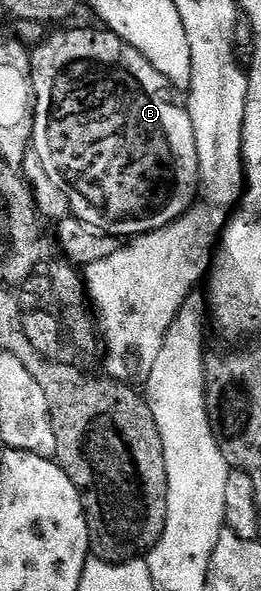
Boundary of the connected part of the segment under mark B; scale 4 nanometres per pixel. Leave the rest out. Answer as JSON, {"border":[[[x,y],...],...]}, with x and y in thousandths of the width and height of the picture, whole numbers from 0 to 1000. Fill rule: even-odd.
{"border":[[[414,47],[387,51],[249,51],[238,58],[176,63],[123,86],[126,100],[126,157],[134,161],[134,198],[126,203],[123,252],[138,266],[157,269],[165,284],[188,293],[184,306],[203,308],[249,327],[264,340],[276,367],[318,372],[333,379],[364,379],[364,386],[395,386],[395,393],[433,398],[452,406],[506,406],[548,396],[579,396],[651,382],[686,365],[701,365],[762,335],[770,286],[762,284],[762,257],[747,217],[732,210],[732,196],[705,178],[678,174],[682,161],[663,144],[552,98],[517,81],[502,81],[452,58]]]}

